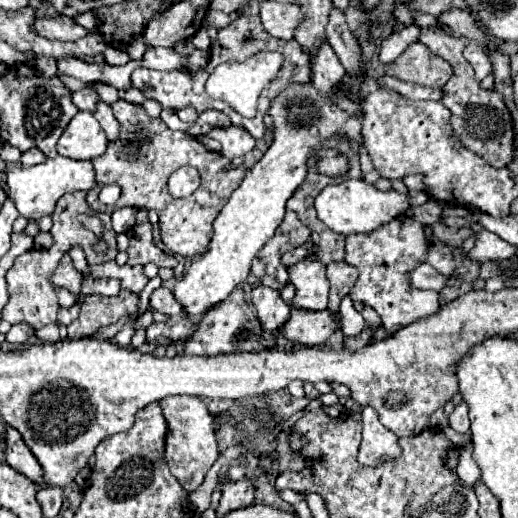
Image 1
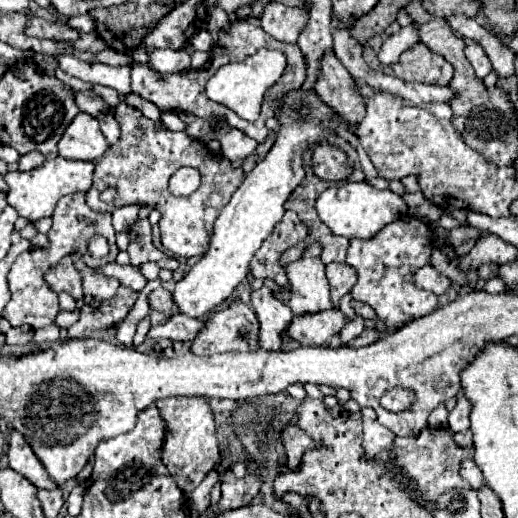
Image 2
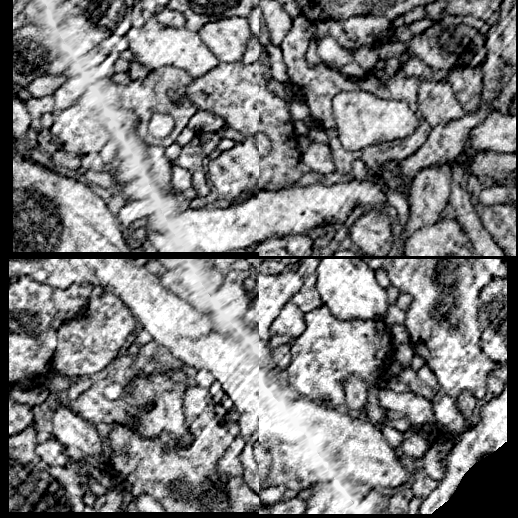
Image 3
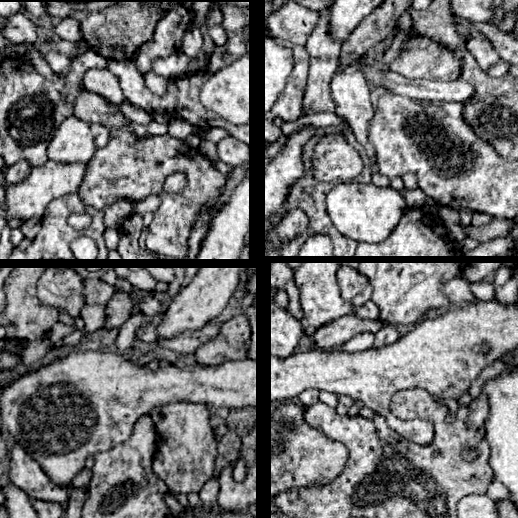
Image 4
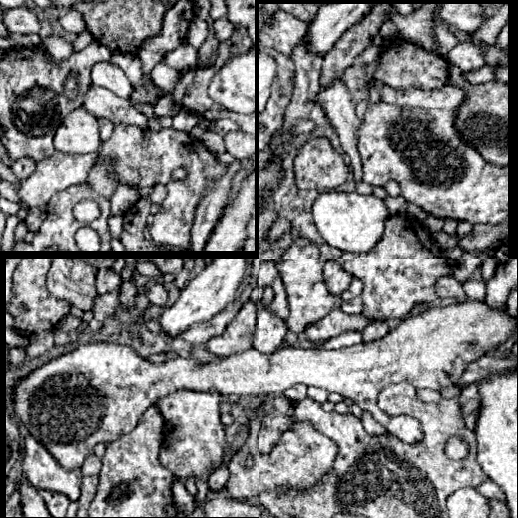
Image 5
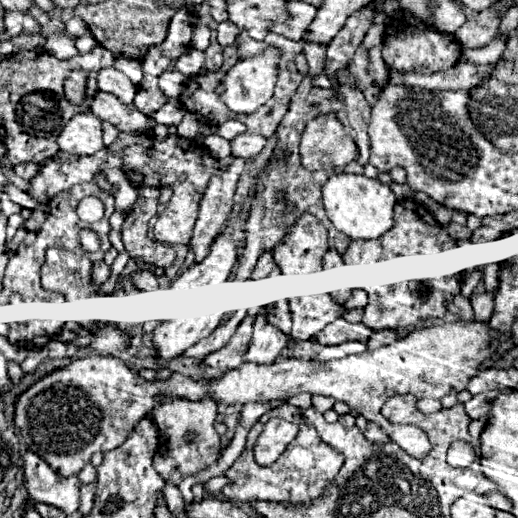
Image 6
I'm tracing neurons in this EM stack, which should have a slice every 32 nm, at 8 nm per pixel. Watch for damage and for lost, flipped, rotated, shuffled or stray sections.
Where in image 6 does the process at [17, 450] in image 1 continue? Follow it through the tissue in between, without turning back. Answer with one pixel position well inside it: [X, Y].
[45, 487]

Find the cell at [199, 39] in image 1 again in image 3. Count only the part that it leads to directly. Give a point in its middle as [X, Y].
[367, 58]

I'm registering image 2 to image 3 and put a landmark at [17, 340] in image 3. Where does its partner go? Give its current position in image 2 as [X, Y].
[137, 496]

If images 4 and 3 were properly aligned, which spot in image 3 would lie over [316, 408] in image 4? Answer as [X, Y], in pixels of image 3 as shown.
[201, 392]

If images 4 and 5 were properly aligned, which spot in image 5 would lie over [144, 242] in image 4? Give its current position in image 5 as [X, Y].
[149, 233]

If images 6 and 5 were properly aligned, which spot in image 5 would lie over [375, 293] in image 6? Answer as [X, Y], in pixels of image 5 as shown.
[371, 282]

